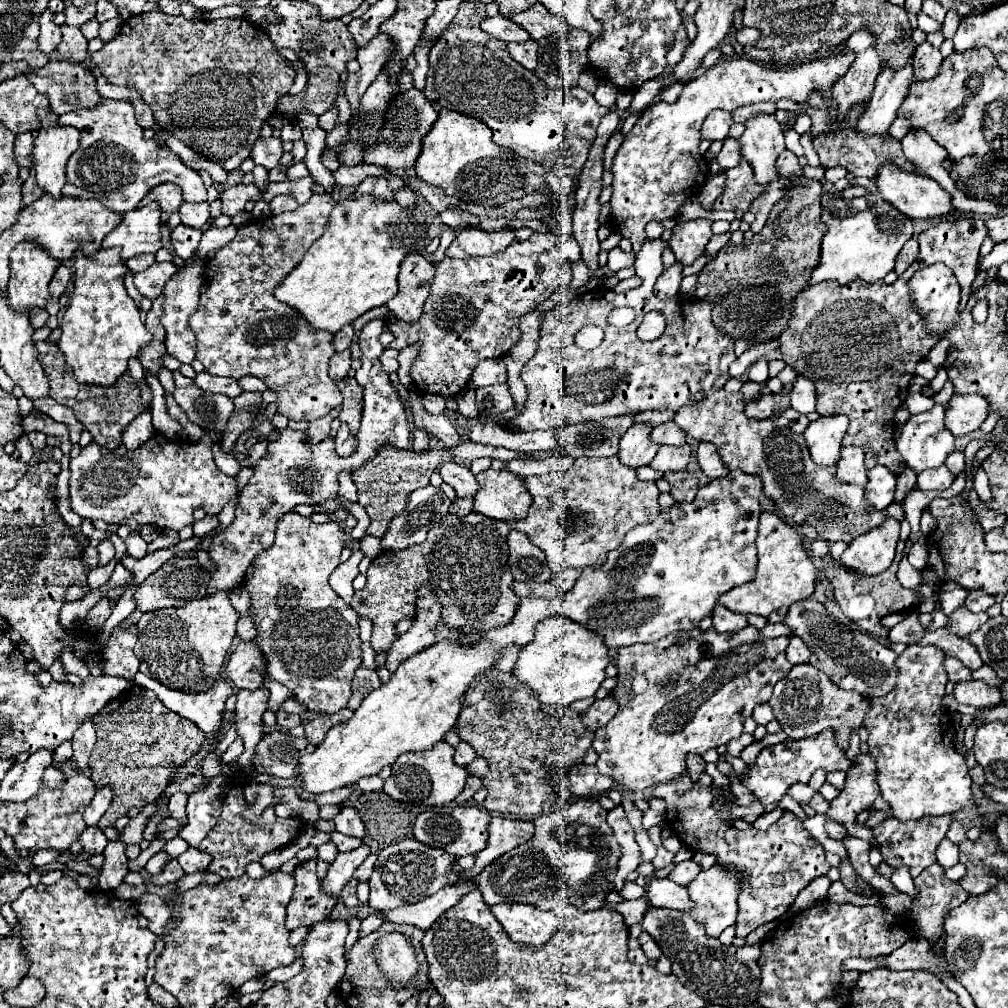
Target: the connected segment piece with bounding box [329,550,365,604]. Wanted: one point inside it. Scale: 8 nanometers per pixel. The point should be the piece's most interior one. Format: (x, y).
(341, 579)

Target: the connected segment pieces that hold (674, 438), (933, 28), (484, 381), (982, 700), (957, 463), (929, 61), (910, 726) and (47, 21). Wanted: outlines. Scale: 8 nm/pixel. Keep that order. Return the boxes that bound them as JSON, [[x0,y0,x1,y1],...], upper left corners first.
[[651,422,687,446],[917,14,941,34],[471,358,507,388],[953,680,1001,708],[945,452,965,476],[913,42,945,80],[867,646,977,820],[39,8,61,56]]

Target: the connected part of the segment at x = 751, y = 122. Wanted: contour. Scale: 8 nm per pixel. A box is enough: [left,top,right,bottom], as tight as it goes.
[739,114,785,186]

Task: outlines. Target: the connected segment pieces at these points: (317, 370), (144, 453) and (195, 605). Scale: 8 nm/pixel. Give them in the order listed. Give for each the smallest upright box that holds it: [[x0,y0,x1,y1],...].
[[189,194,343,420],[69,434,237,530],[135,592,239,692]]

